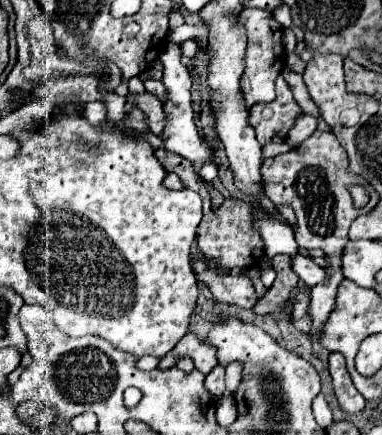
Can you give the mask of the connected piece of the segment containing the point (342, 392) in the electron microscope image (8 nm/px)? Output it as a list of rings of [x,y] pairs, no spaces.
[[[332,352],[330,358],[328,358],[328,364],[330,364],[332,382],[334,382],[334,392],[336,392],[336,398],[338,398],[338,404],[342,408],[342,412],[360,414],[366,406],[366,400],[352,386],[352,380],[350,380],[348,370],[346,370],[344,356],[340,352]]]

